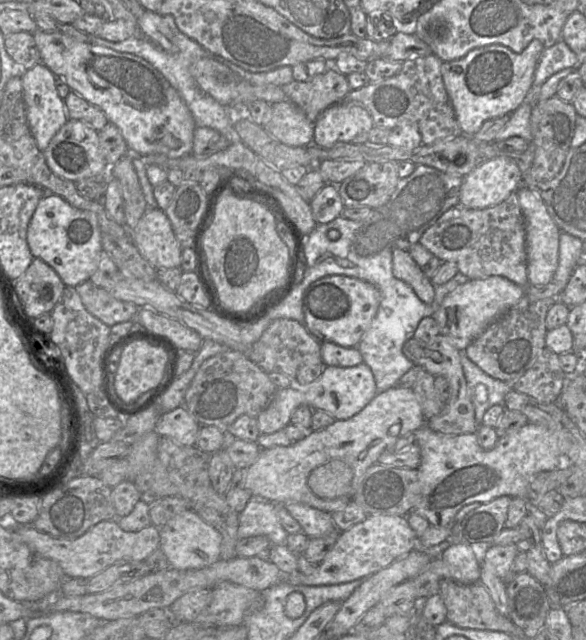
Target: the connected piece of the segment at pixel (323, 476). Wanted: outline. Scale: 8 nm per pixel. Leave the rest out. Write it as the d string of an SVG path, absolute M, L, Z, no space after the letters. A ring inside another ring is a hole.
M333 460L315 468L309 475L308 484L318 497L335 499L344 494L352 478L352 470L346 463Z

